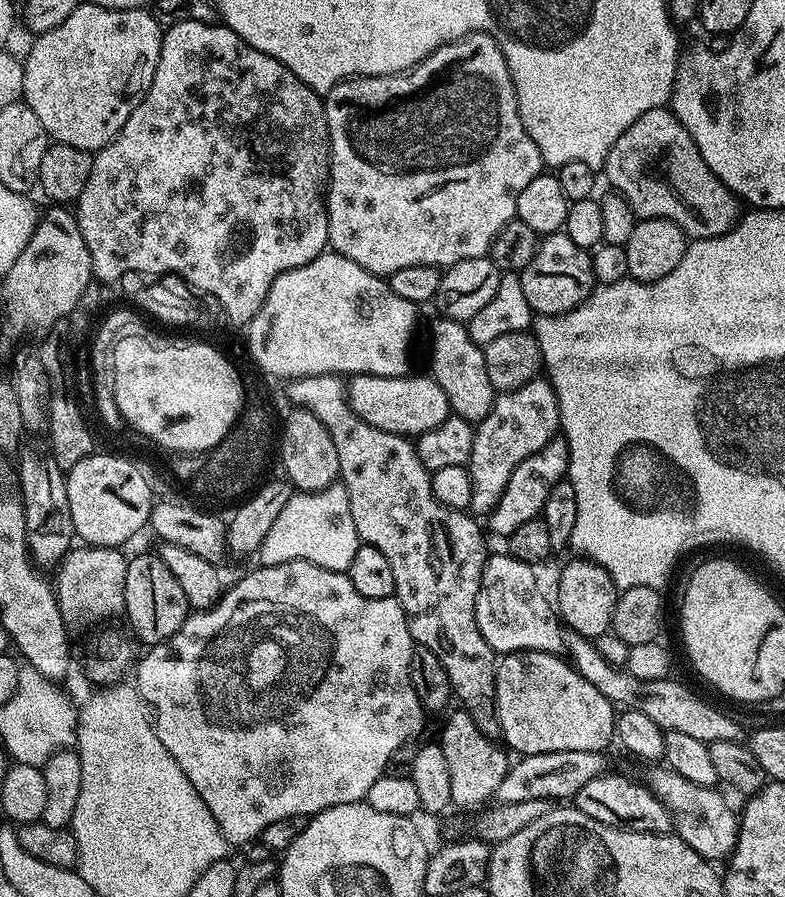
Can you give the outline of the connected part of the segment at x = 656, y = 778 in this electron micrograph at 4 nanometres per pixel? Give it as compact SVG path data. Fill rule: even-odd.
M660 766L652 776L650 787L663 804L664 809L672 816L672 827L675 835L680 836L698 855L709 862L723 861L731 857L736 848L736 836L740 832L740 822L737 813L731 812L724 805L724 796L716 792L715 787L698 786L682 778L667 766Z

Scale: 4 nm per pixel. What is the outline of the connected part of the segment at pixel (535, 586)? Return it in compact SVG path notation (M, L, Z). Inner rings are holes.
M492 553L485 559L478 598L475 599L475 621L478 630L493 652L508 655L510 652L542 652L561 655L564 652L564 626L553 601L542 592L533 565L509 555Z

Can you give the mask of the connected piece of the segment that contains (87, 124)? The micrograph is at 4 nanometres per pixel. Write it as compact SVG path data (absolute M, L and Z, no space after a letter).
M81 2L74 10L74 14L70 14L70 18L66 18L66 22L62 22L62 26L54 26L54 30L39 33L33 39L36 41L33 42L28 57L23 57L22 60L24 66L22 100L28 104L30 110L36 113L42 126L55 143L74 146L78 150L86 150L95 154L117 136L122 130L122 126L126 126L126 118L130 118L130 114L134 114L134 110L140 105L142 98L146 98L146 94L150 90L150 82L154 78L154 70L158 66L161 35L160 24L153 18L151 11L143 8L107 8L106 6L98 6L94 2Z

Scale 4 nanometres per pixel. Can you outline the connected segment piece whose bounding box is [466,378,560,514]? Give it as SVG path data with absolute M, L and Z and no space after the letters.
M537 378L526 382L526 386L518 390L499 393L490 414L486 414L486 418L475 425L475 429L474 450L466 465L474 486L471 511L487 514L502 498L502 490L506 490L510 474L514 474L514 470L518 470L518 466L522 466L530 454L538 454L542 446L557 439L560 411L552 383L547 378Z

